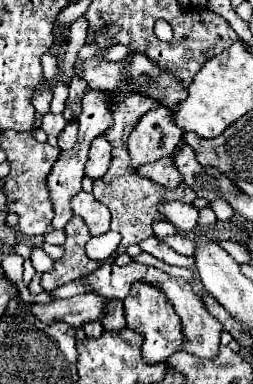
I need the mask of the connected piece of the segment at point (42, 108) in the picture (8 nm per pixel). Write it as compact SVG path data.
M45 82L45 84L43 84L43 90L41 90L39 94L35 94L35 96L37 96L37 98L35 98L37 116L43 118L43 116L49 112L49 102L51 102L51 96L53 96L53 92L49 90L49 84Z

